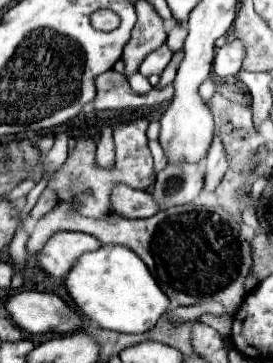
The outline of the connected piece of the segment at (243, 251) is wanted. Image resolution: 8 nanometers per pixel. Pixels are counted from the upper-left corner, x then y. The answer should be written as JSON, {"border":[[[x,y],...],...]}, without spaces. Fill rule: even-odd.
{"border":[[[61,200],[35,224],[35,230],[27,242],[27,252],[35,254],[41,250],[47,238],[57,230],[85,232],[97,236],[101,244],[121,244],[131,248],[147,264],[159,288],[173,302],[181,302],[181,294],[193,298],[213,298],[221,294],[227,314],[235,314],[245,300],[243,280],[251,268],[251,250],[249,242],[239,232],[237,220],[223,208],[187,204],[167,208],[145,220],[129,220],[115,214],[109,218],[85,218],[73,208],[71,202]]]}

